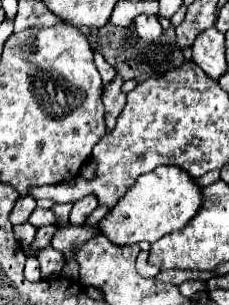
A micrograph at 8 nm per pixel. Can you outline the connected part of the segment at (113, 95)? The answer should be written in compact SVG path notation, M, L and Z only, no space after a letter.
M117 76L103 92L103 104L105 104L105 126L107 132L111 132L115 128L115 118L121 114L123 106L125 106L125 94L121 92L121 84L123 78Z

